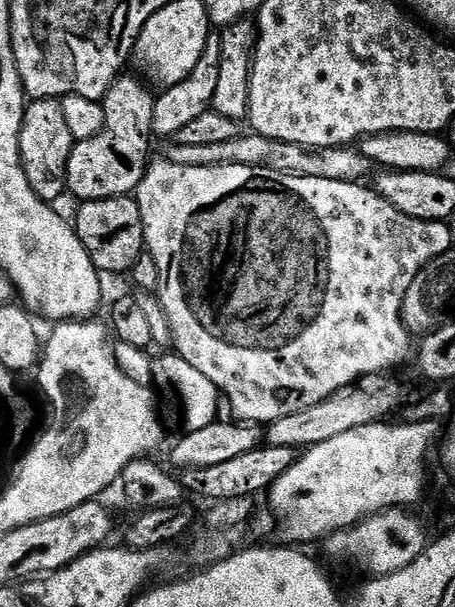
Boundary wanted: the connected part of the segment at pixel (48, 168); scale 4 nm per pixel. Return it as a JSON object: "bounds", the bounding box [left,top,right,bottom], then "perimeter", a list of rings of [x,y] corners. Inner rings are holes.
{"bounds":[18,99,75,202],"perimeter":[[[34,99],[27,104],[22,130],[18,132],[18,150],[28,175],[28,183],[41,201],[57,202],[57,197],[67,192],[66,168],[75,144],[72,131],[68,131],[68,123],[64,123],[64,111],[57,100]]]}

